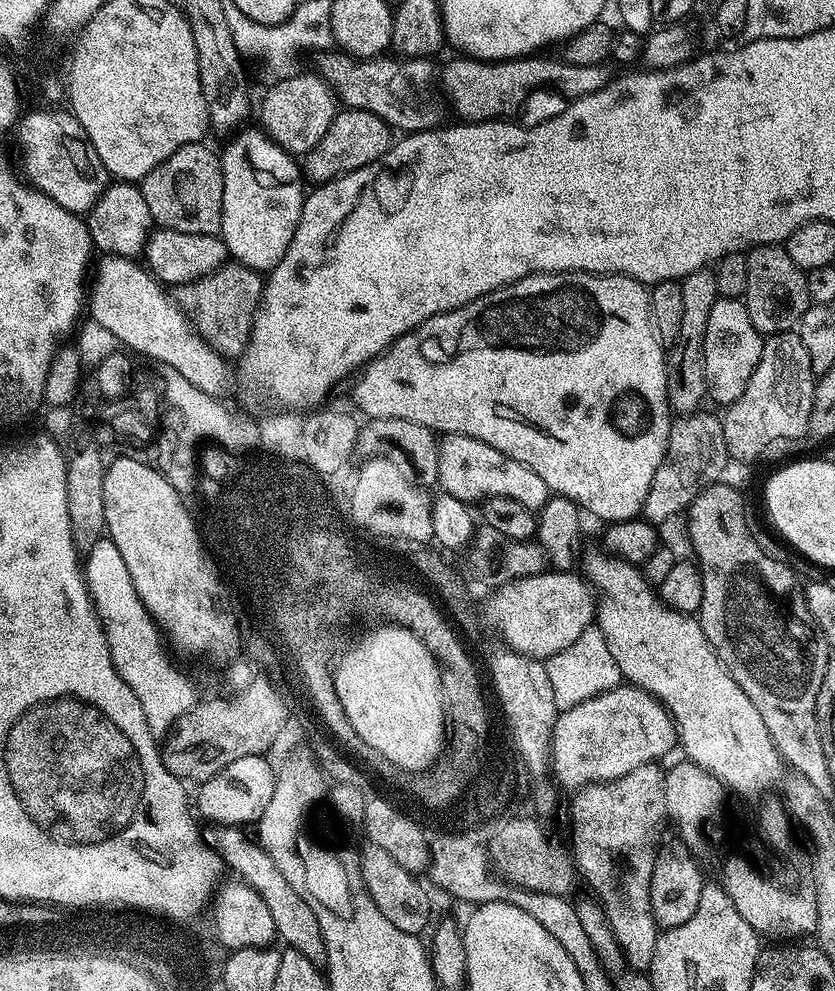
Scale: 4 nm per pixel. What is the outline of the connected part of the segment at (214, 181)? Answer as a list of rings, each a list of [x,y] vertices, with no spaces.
[[[204,142],[187,144],[174,150],[166,162],[154,166],[154,170],[139,181],[142,198],[146,198],[146,206],[150,206],[152,219],[159,227],[178,230],[182,234],[220,236],[224,175],[220,156],[206,145]]]

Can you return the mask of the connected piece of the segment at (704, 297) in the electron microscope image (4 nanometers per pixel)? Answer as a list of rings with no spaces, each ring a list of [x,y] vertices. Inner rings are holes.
[[[711,271],[691,272],[679,281],[682,290],[682,330],[676,348],[670,352],[671,367],[668,370],[668,407],[676,414],[691,414],[701,407],[706,400],[704,383],[704,323],[710,314],[710,306],[718,299],[716,277]],[[673,360],[673,361],[672,361]],[[676,363],[676,365],[674,364]]]

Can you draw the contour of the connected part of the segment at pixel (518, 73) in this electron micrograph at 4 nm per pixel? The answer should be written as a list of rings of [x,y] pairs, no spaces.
[[[533,54],[531,56],[518,56],[515,60],[477,60],[475,58],[459,58],[452,60],[442,68],[442,82],[445,91],[448,93],[451,105],[456,106],[456,112],[461,121],[483,122],[486,120],[503,120],[512,118],[516,111],[531,98],[532,92],[539,88],[544,88],[549,84],[552,88],[557,88],[562,95],[568,96],[569,101],[582,98],[586,94],[594,94],[598,90],[606,87],[610,79],[607,63],[595,64],[594,66],[574,66],[565,64],[563,59],[547,60],[544,54]]]

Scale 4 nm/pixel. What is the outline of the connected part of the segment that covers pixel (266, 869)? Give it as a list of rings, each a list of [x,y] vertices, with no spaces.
[[[209,823],[203,829],[202,835],[206,846],[214,850],[221,861],[232,872],[237,872],[239,879],[252,887],[258,898],[266,902],[266,910],[270,910],[270,918],[274,918],[277,937],[289,948],[298,950],[298,954],[306,954],[310,962],[323,965],[328,959],[326,946],[322,938],[322,930],[318,926],[318,918],[314,918],[314,910],[306,906],[302,894],[294,890],[290,882],[286,882],[286,874],[278,868],[271,854],[264,849],[260,841],[251,836],[248,837],[243,827],[231,824]]]

